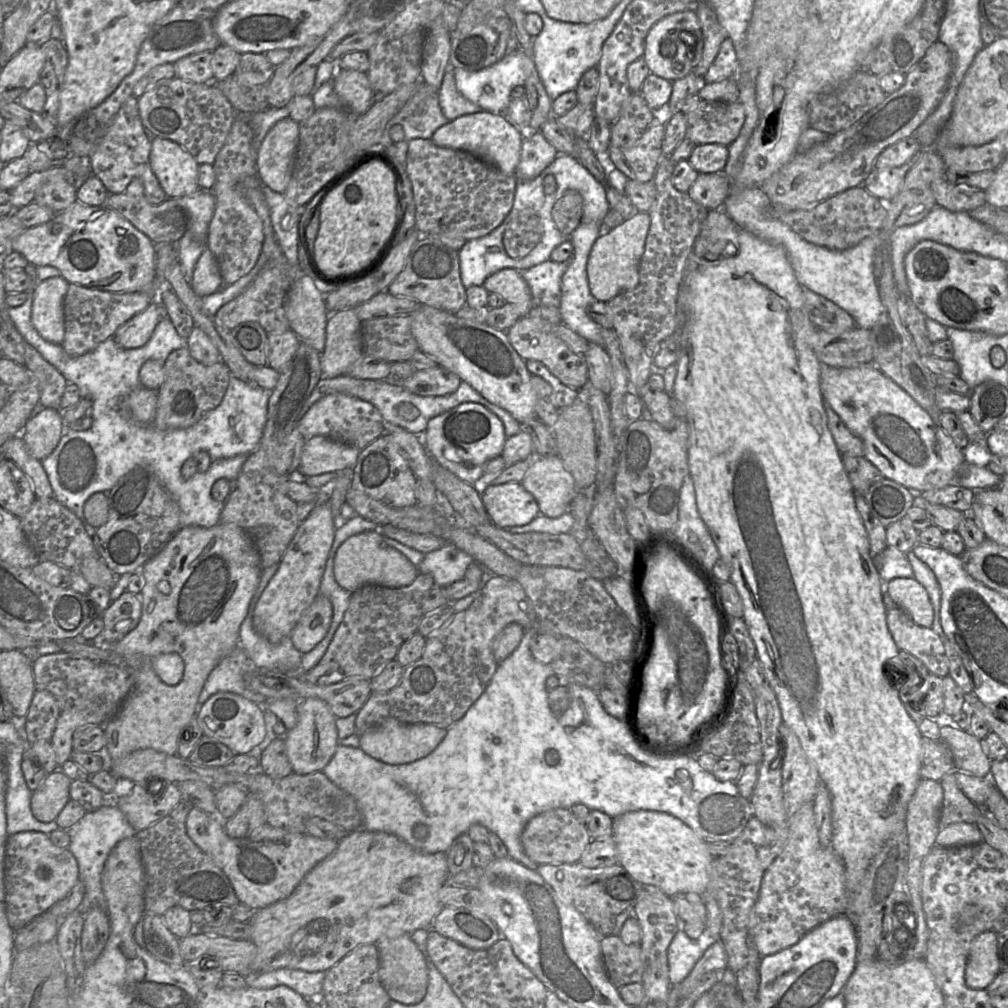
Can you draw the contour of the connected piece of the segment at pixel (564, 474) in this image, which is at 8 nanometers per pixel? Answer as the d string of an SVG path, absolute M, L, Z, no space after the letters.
M559 455L533 456L520 483L537 501L539 514L549 518L566 513L577 492Z

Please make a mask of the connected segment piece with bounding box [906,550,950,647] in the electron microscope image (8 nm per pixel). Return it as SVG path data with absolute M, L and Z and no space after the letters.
M913 550L906 554L910 562L914 578L927 590L934 609L934 621L932 629L939 635L945 647L949 647L948 637L943 631L941 624L941 588L933 571L921 560L919 560Z

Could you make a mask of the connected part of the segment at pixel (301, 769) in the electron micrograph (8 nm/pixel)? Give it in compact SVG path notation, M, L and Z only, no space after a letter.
M307 698L303 701L298 701L296 711L298 718L296 726L284 737L277 738L284 739L287 757L292 766L293 773L307 775L315 772L321 772L334 756L340 742L336 727L336 717L328 704L319 698Z

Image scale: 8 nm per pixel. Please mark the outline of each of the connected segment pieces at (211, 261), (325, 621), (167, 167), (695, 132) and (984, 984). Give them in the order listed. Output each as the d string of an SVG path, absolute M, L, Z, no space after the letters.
M206 248L199 257L190 280L194 292L205 297L215 293L224 286L218 262L214 254Z
M318 593L290 634L293 646L302 654L310 652L327 634L332 615L331 601Z
M154 137L151 142L150 165L168 198L180 198L201 189L198 184L199 164L190 152L168 139Z
M701 100L686 116L686 138L695 145L714 143L729 146L739 136L746 118L740 101Z
M985 931L975 937L970 945L965 983L972 989L986 989L999 972L997 933Z

